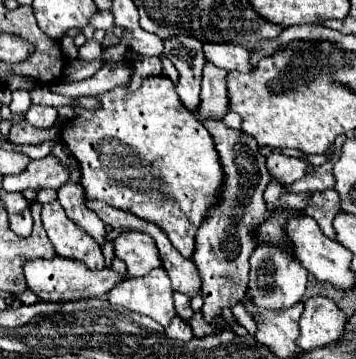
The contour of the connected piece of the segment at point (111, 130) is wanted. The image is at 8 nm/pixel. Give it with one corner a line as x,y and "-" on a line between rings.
163,74
145,78
141,88
135,92
129,92
127,86
117,86
115,90
97,94
95,98
99,100
97,108
73,104
75,116
67,122
69,130
61,130
63,144
81,164
85,196
157,224
161,230
165,230
171,244
185,258
191,258
195,248
195,232
203,222
207,208
215,202
223,182
223,170
211,134
195,118
195,114
191,114
183,102
179,102
173,82

